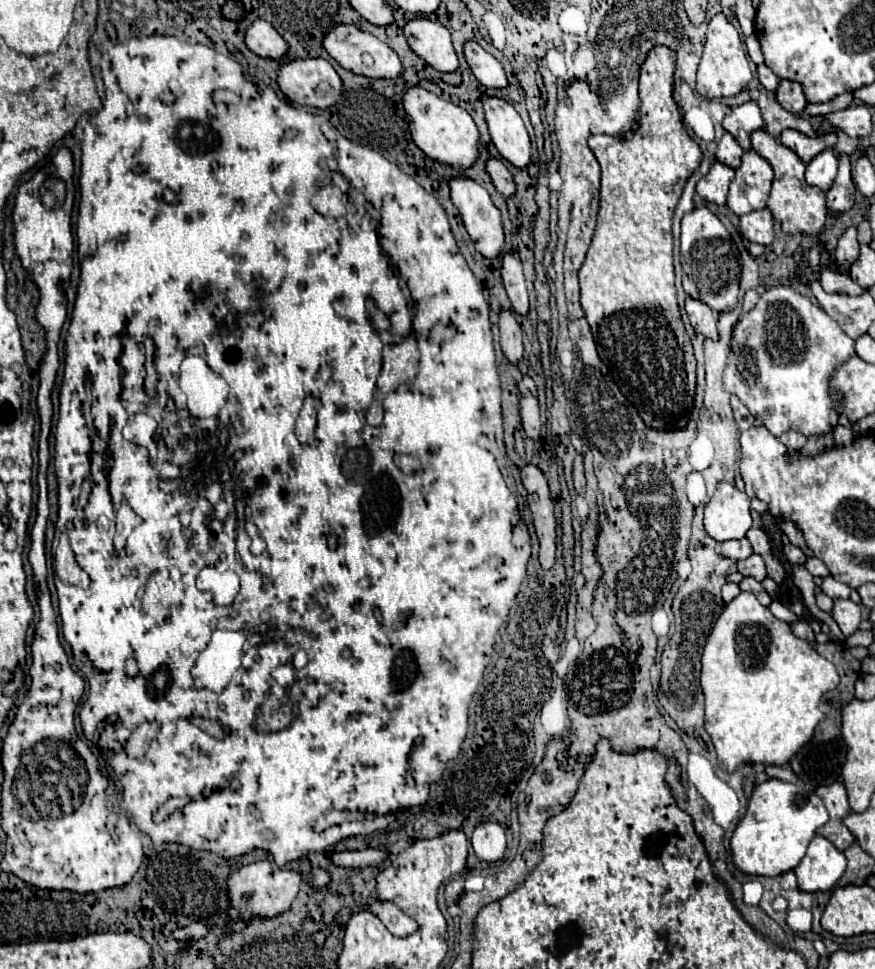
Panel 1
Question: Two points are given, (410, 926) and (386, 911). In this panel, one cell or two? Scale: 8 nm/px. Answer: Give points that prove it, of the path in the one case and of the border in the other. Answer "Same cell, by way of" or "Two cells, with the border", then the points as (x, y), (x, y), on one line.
Same cell, by way of (399, 914)

